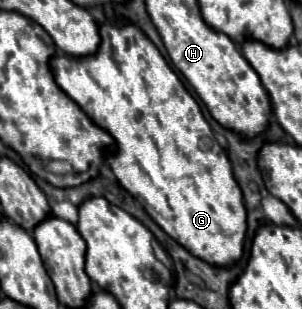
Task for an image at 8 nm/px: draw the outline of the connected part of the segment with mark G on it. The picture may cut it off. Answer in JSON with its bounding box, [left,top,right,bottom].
[51,22,247,266]

